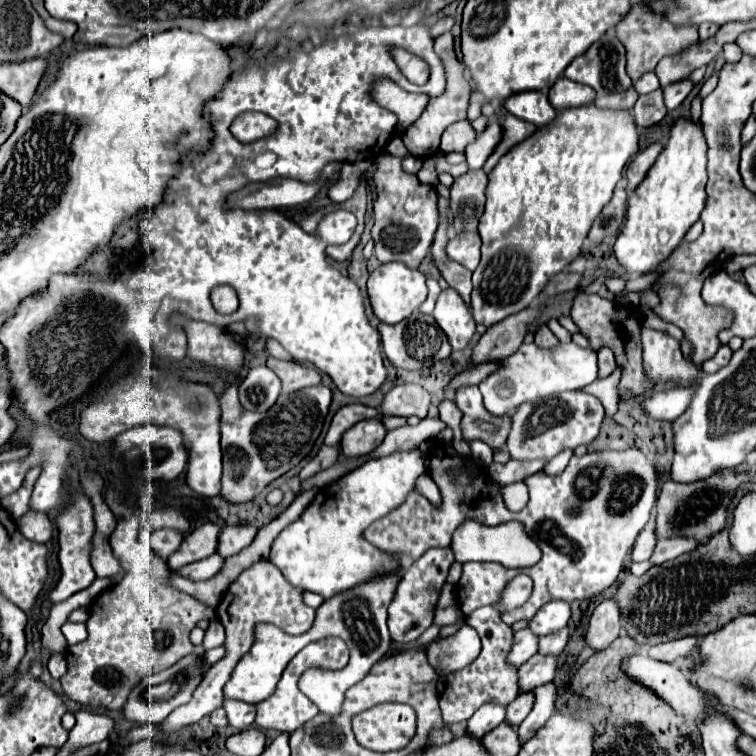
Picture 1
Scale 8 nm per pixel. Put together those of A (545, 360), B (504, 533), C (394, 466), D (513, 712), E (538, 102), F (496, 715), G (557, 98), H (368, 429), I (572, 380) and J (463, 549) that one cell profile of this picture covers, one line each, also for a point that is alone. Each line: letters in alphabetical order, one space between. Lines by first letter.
A I
B J
C
D
E
F
G
H

